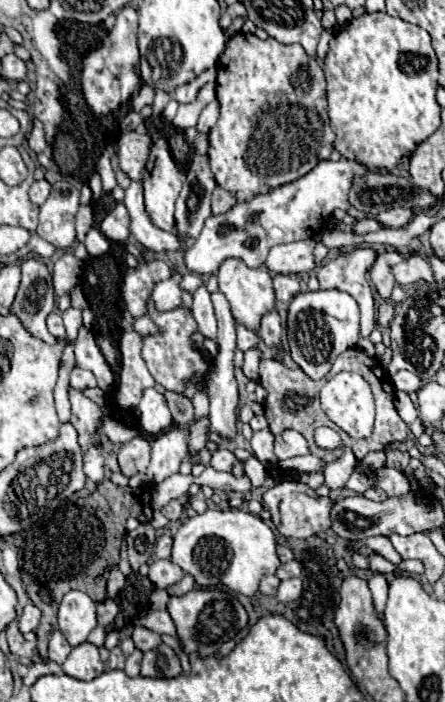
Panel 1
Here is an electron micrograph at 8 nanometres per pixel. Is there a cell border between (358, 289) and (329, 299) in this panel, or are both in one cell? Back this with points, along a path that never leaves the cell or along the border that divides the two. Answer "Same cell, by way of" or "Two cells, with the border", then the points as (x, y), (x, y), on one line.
Two cells, with the border (319, 289), (341, 290), (342, 292), (350, 294), (350, 296), (352, 296), (352, 298), (356, 300), (361, 314), (361, 336), (358, 340), (357, 347)

